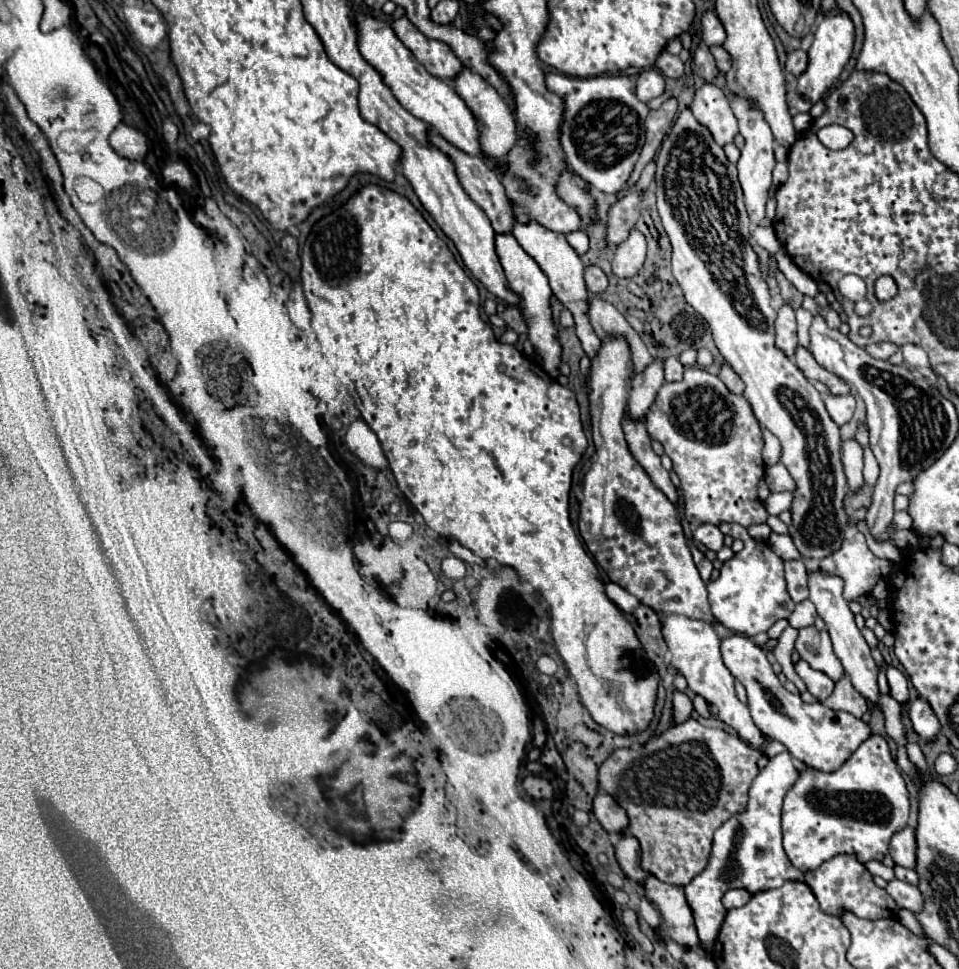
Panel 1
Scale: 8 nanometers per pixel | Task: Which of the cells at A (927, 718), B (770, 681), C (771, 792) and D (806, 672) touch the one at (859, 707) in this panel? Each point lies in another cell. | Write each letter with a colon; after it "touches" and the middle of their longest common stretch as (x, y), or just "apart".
A: apart
B: touches (840, 710)
C: apart
D: touches (830, 693)

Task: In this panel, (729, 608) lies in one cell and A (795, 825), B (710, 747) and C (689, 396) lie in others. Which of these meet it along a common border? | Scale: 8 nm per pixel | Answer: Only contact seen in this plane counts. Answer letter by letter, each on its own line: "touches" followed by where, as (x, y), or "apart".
A: apart
B: apart
C: touches (735, 523)

